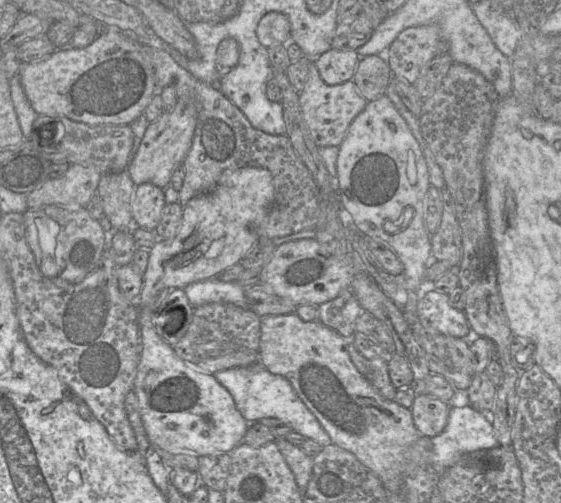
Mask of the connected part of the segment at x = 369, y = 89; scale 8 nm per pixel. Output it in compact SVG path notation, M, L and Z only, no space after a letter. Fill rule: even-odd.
M370 55L359 60L353 82L368 102L385 95L391 80L391 69L380 56Z

